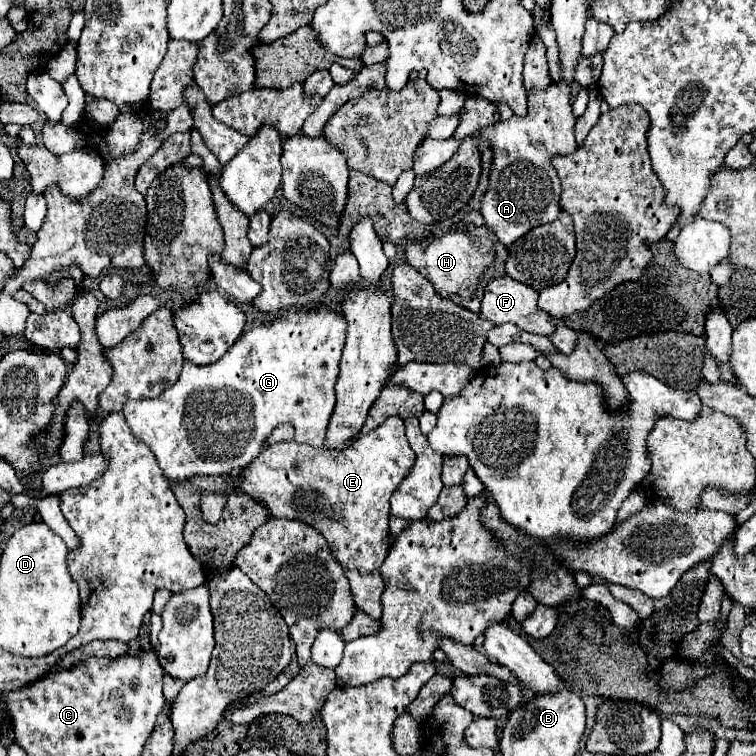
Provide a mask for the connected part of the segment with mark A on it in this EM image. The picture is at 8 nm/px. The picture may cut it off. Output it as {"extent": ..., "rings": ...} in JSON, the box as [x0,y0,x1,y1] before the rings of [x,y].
{"extent":[479,83,577,245],"rings":[[[551,83],[547,89],[527,95],[529,111],[525,117],[513,115],[479,133],[481,139],[493,145],[493,171],[489,191],[481,203],[481,215],[487,227],[499,237],[503,245],[511,245],[529,229],[553,223],[559,213],[561,181],[553,167],[555,155],[569,155],[577,149],[573,127],[575,115],[571,111],[571,93],[561,83]]]}

